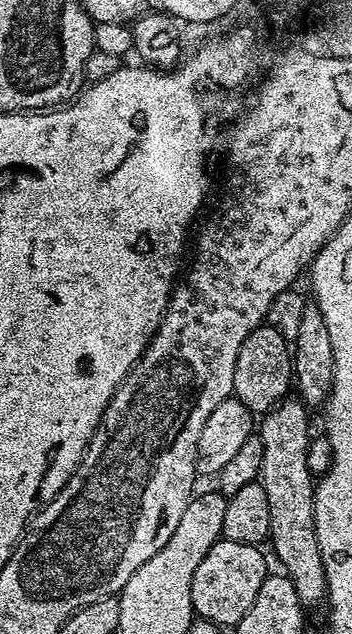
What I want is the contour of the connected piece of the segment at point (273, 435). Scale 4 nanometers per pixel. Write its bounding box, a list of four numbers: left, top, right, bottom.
[257,399,327,607]

